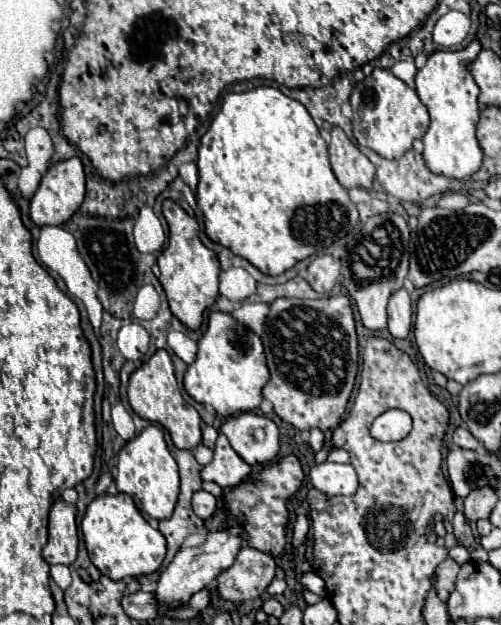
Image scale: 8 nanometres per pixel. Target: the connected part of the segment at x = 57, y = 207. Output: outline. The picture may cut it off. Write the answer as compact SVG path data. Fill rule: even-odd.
M72 157L68 161L58 161L50 165L48 173L42 177L42 183L34 197L30 199L30 217L36 225L62 225L68 221L78 207L82 205L86 195L86 177L84 177L84 167L78 157Z

